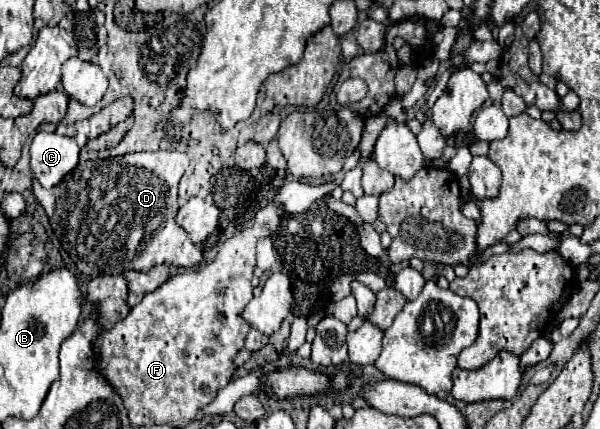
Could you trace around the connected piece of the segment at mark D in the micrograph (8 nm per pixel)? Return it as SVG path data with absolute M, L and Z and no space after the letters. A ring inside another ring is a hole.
M135 152L125 156L115 156L107 160L87 160L79 162L77 168L67 174L61 184L53 188L43 188L37 178L33 178L31 192L37 202L45 208L51 228L59 238L61 246L67 250L77 270L87 276L99 274L123 274L127 270L149 272L153 266L195 266L203 262L203 251L195 246L181 226L175 224L179 210L177 184L189 166L189 158L183 152ZM75 174L89 174L87 182L75 180Z

